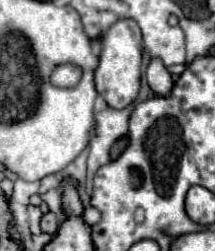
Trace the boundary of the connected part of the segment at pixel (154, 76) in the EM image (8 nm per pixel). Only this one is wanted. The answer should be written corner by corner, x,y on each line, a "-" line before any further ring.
152,59
150,61
150,65
146,69
146,79
148,79
148,85
154,91
154,95
160,95
160,97
170,95
174,81
172,81
170,73
166,71
162,59

